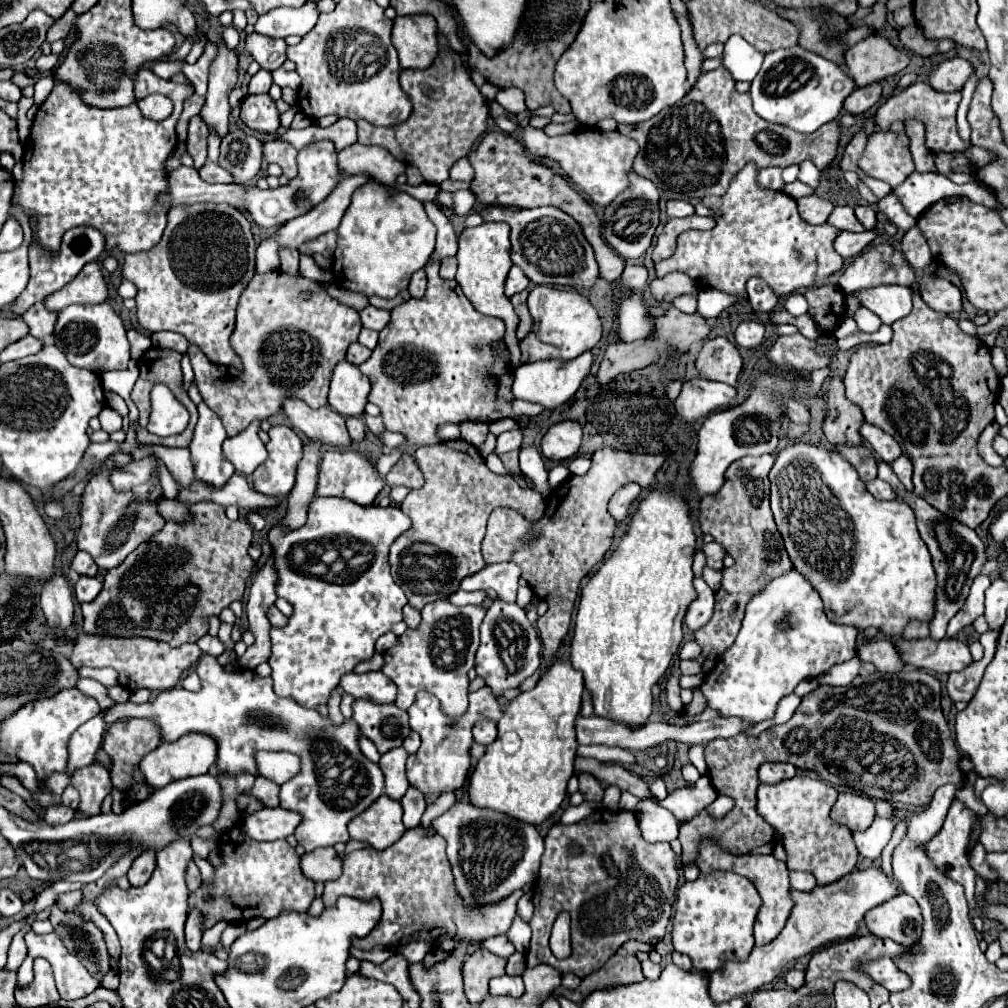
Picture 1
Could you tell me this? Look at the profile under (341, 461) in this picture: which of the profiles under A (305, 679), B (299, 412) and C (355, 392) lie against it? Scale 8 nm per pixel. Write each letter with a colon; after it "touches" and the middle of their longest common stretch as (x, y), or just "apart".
A: touches (346, 499)
B: touches (337, 447)
C: apart

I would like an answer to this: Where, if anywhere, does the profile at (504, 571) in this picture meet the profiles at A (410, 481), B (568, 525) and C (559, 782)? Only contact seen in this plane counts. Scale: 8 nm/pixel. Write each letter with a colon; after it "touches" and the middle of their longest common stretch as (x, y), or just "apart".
A: apart
B: touches (508, 560)
C: apart

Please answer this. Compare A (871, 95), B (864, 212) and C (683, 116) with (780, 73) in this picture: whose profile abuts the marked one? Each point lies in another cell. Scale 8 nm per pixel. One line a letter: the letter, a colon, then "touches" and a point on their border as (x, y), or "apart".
A: touches (848, 95)
B: apart
C: touches (784, 125)

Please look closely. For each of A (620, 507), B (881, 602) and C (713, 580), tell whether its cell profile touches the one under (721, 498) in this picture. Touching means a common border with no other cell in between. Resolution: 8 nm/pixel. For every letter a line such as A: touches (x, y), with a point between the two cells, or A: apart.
A: apart
B: touches (773, 515)
C: touches (721, 581)

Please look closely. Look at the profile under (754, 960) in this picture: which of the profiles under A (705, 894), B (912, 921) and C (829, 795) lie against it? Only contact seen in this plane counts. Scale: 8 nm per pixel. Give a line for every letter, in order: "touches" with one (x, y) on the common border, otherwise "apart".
A: touches (734, 960)
B: touches (880, 904)
C: touches (837, 879)

